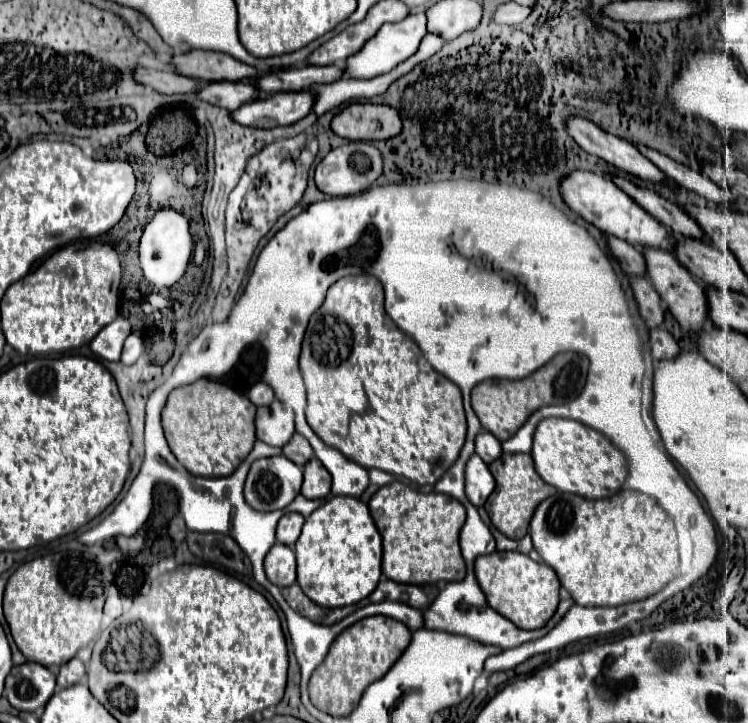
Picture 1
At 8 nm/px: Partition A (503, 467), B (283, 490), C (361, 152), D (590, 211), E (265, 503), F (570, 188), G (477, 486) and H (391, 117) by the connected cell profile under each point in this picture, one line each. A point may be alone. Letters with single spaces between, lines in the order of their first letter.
A
B E
C
D F
G
H

